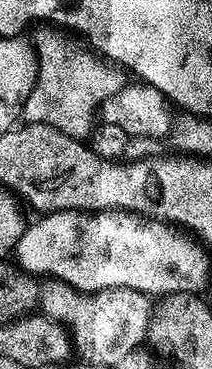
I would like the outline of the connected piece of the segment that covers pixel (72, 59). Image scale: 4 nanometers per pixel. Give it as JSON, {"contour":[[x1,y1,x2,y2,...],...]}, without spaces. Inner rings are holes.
{"contour":[[57,25,42,27,45,28,35,38,37,84,25,102,24,122,46,123,84,140,94,130,93,118,99,115,99,108,105,100,119,93,126,82,126,72,82,42,76,34]]}

